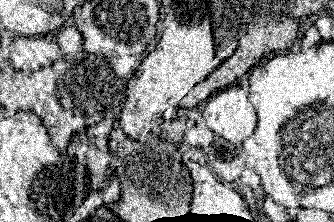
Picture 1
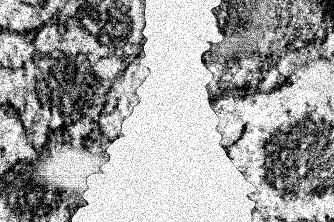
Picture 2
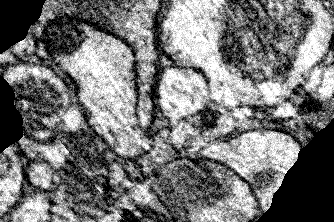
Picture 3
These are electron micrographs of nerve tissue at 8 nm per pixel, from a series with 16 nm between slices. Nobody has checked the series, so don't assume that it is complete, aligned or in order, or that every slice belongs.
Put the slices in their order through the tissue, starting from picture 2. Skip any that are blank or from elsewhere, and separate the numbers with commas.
2, 3, 1

